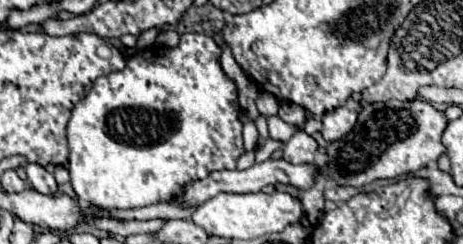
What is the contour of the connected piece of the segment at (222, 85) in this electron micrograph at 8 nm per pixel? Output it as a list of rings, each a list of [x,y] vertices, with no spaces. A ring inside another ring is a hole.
[[[182,34],[178,46],[174,48],[164,48],[164,46],[152,46],[146,50],[136,52],[134,56],[130,56],[126,60],[124,70],[120,72],[112,72],[106,76],[100,76],[92,90],[86,94],[84,100],[80,100],[70,116],[68,122],[68,148],[70,148],[70,156],[68,156],[68,170],[70,170],[70,182],[72,188],[78,196],[78,200],[84,200],[88,204],[100,206],[100,208],[120,208],[120,210],[128,210],[128,208],[140,208],[140,206],[148,206],[154,202],[168,202],[174,194],[178,194],[182,190],[184,184],[192,182],[192,180],[200,180],[206,178],[210,172],[214,170],[234,170],[238,158],[244,154],[244,144],[242,144],[242,122],[240,122],[240,104],[238,104],[238,90],[236,84],[224,74],[222,66],[220,66],[220,52],[222,48],[214,42],[212,36],[206,34]]]

